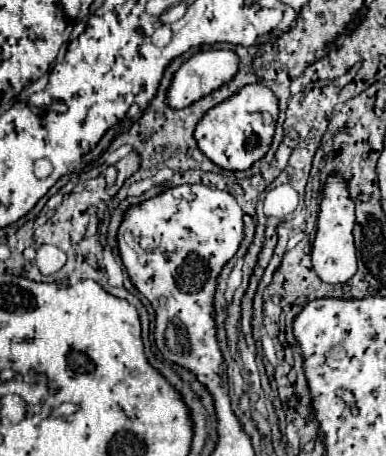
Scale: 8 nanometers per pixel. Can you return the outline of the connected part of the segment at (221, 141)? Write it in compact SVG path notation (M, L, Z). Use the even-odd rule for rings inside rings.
M246 84L236 94L224 102L210 108L202 120L196 124L194 138L200 152L214 164L226 170L248 170L256 160L260 160L272 142L274 122L278 116L278 98L274 92L260 84Z

